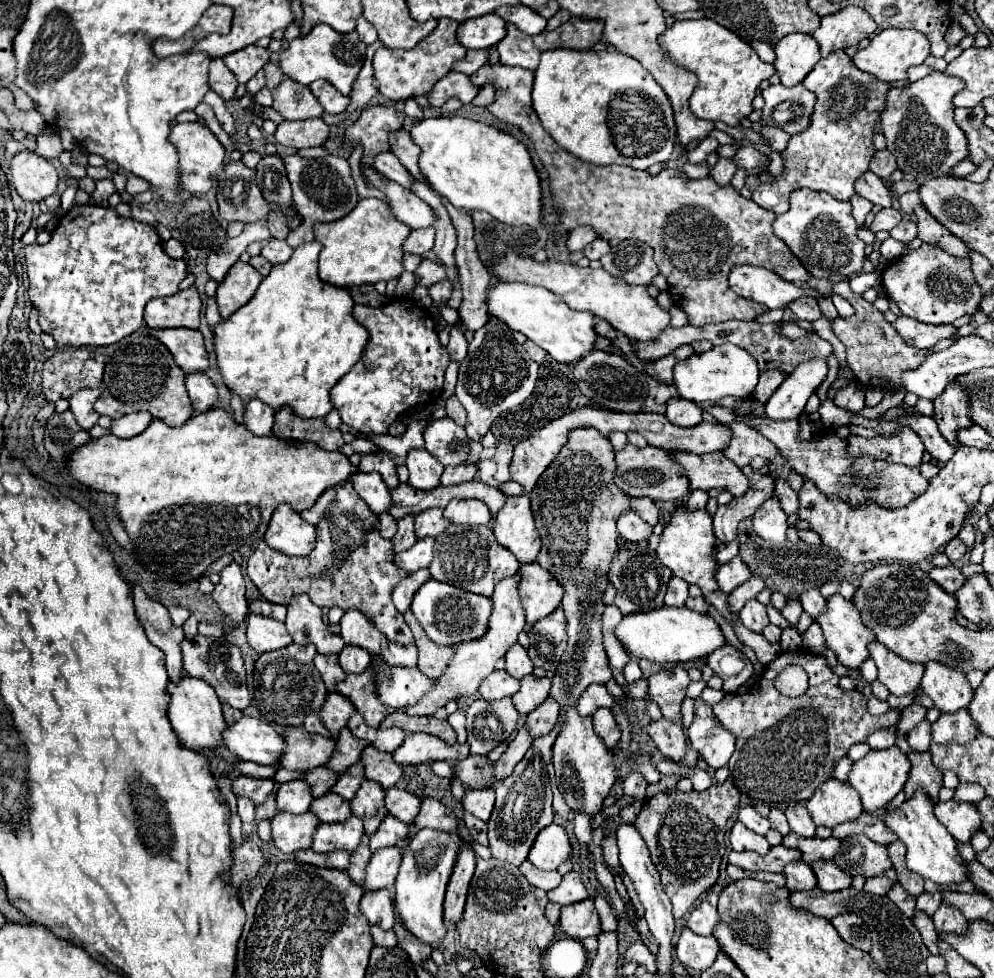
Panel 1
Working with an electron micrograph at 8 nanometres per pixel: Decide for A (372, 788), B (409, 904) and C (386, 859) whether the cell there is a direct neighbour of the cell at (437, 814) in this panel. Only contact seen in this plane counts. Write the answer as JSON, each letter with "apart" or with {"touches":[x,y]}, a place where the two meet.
{"A":"apart","B":{"touches":[438,831]},"C":"apart"}

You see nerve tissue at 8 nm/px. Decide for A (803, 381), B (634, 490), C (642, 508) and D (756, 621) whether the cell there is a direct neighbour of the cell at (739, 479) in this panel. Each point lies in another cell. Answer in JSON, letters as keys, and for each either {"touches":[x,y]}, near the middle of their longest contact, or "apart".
{"A":"apart","B":{"touches":[683,469]},"C":"apart","D":"apart"}

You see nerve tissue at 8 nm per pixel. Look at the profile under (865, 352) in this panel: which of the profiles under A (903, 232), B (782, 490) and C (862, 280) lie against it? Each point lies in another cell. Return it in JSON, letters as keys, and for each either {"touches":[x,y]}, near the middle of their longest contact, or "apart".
{"A":"apart","B":"apart","C":{"touches":[852,288]}}

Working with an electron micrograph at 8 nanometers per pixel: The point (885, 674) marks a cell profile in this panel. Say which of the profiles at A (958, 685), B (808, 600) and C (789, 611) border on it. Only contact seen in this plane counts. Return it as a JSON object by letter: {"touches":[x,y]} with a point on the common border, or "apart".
{"A":{"touches":[921,676]},"B":"apart","C":"apart"}

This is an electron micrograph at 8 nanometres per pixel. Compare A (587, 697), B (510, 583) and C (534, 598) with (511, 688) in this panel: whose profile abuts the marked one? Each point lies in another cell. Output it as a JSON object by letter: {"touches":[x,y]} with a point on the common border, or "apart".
{"A":"apart","B":{"touches":[483,679]},"C":"apart"}

